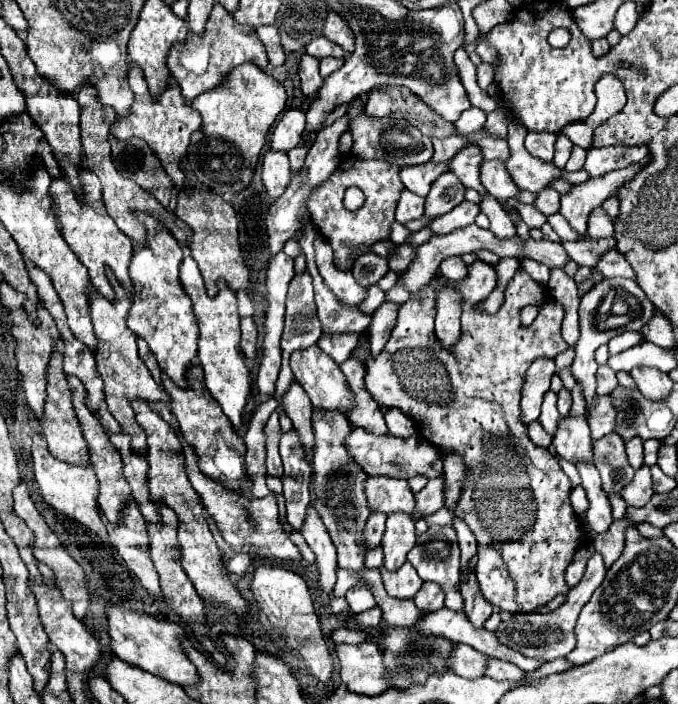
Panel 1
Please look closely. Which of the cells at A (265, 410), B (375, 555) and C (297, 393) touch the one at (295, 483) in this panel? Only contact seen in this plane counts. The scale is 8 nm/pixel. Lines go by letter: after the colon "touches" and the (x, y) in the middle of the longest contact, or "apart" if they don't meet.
A: touches (285, 508)
B: apart
C: touches (300, 443)

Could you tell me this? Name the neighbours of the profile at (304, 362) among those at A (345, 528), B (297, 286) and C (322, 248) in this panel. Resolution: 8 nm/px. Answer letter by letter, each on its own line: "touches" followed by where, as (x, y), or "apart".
A: touches (330, 411)
B: touches (291, 354)
C: apart

